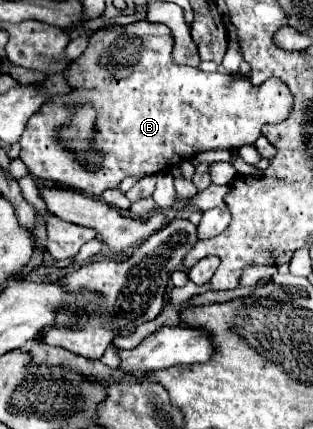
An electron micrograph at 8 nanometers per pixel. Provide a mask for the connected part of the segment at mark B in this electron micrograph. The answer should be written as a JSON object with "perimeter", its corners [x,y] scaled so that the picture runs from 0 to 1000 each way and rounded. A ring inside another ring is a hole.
{"perimeter":[[[447,49],[447,54],[428,54],[428,58],[403,58],[403,63],[339,63],[339,68],[319,68],[307,72],[294,86],[288,86],[288,105],[281,114],[262,124],[262,133],[243,138],[243,156],[230,156],[230,166],[217,166],[217,189],[243,203],[224,221],[185,221],[166,231],[166,240],[147,240],[134,249],[128,263],[102,268],[102,277],[89,282],[89,296],[70,315],[70,352],[64,352],[64,371],[77,375],[77,385],[89,389],[96,408],[121,413],[121,417],[153,417],[153,422],[179,422],[179,427],[211,427],[211,431],[230,431],[243,441],[262,441],[268,450],[281,455],[300,455],[300,459],[319,459],[339,441],[358,441],[358,436],[377,436],[390,427],[396,413],[460,413],[460,408],[498,408],[537,389],[562,389],[575,385],[588,371],[607,371],[613,361],[626,357],[645,357],[645,352],[665,352],[665,347],[760,347],[773,338],[805,338],[824,319],[831,319],[831,296],[850,291],[850,287],[895,287],[907,282],[907,273],[920,268],[927,249],[933,249],[933,221],[920,212],[920,203],[907,203],[907,193],[895,193],[895,184],[856,184],[843,198],[831,203],[812,203],[805,193],[792,193],[792,179],[767,179],[767,175],[716,175],[716,170],[652,170],[639,161],[613,161],[601,152],[569,152],[556,147],[550,138],[550,110],[556,110],[556,86],[543,77],[543,68],[518,54],[479,54],[479,49]],[[256,240],[300,240],[307,259],[313,259],[313,305],[307,305],[307,333],[319,333],[319,343],[332,347],[332,380],[326,380],[326,394],[307,399],[307,403],[288,403],[268,394],[262,380],[249,380],[243,361],[230,361],[224,352],[204,352],[204,343],[192,343],[192,329],[179,324],[192,296],[230,273],[236,254],[230,245],[256,245]]]}

